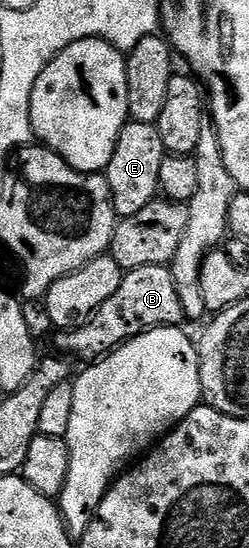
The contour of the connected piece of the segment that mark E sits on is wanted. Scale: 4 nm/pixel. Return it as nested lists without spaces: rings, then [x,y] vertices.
[[[127,122],[112,153],[112,161],[104,172],[110,186],[110,199],[114,202],[115,216],[124,219],[132,217],[132,213],[140,213],[144,205],[156,198],[160,191],[160,165],[167,154],[155,124]]]

